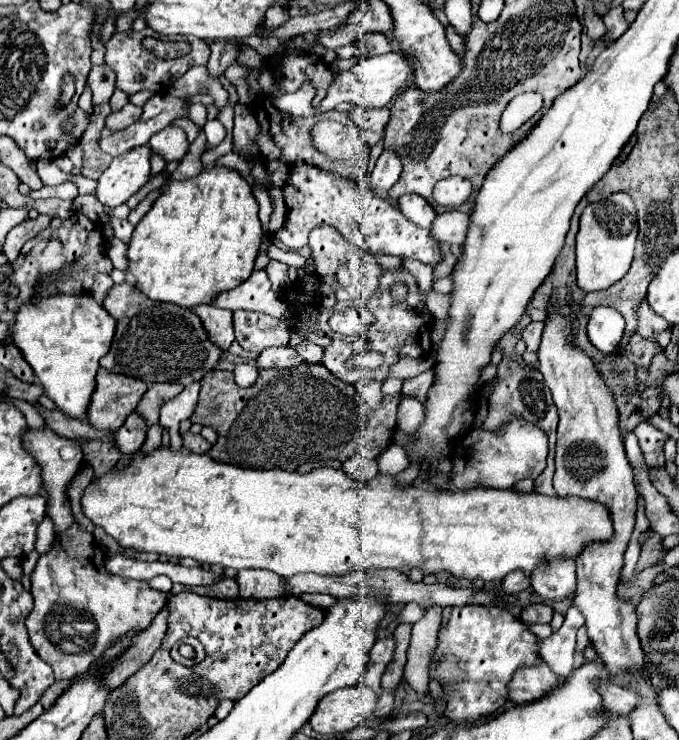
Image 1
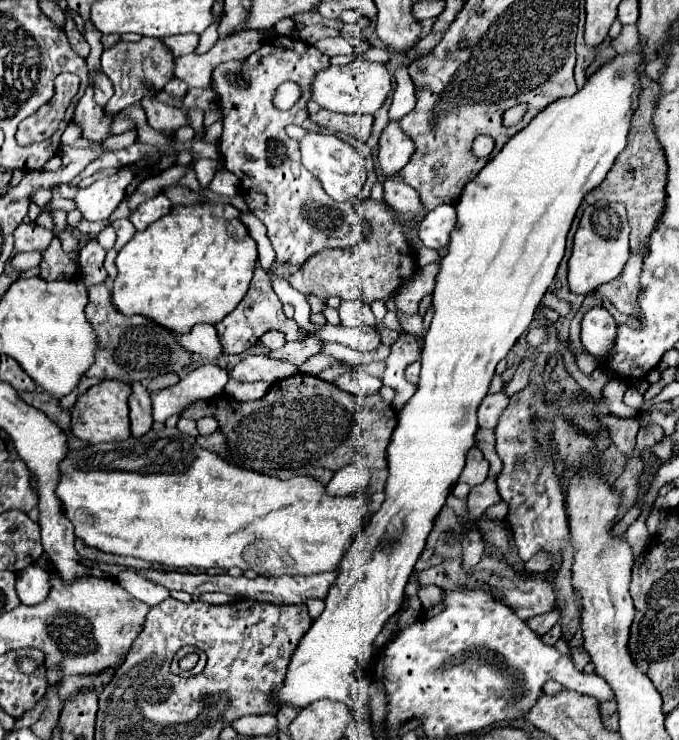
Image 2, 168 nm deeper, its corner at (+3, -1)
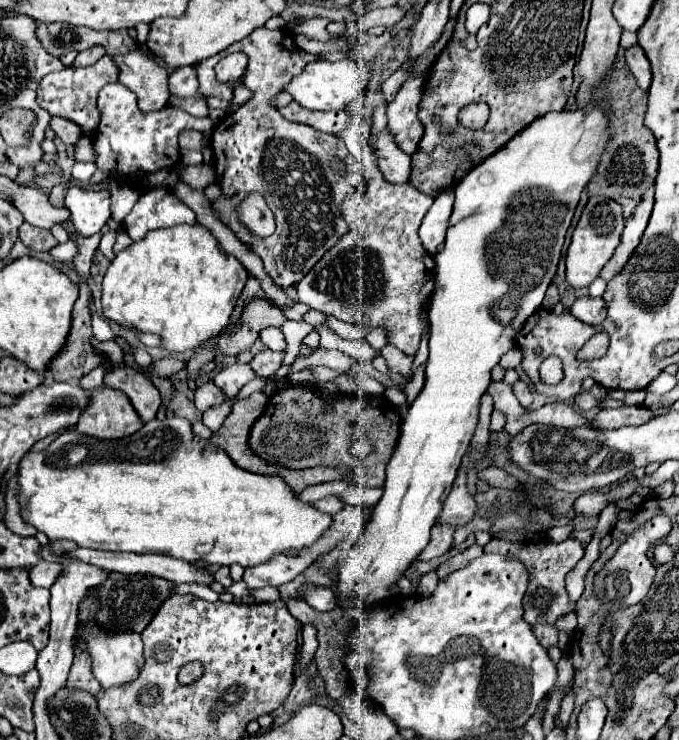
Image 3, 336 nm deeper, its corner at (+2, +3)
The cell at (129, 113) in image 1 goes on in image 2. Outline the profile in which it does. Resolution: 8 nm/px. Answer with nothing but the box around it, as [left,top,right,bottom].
[73,88,113,142]

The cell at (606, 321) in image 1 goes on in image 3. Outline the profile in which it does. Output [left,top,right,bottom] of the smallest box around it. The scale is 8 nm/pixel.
[570,296,606,326]

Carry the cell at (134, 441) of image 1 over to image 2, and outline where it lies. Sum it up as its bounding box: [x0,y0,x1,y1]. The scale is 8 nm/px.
[129,382,151,436]

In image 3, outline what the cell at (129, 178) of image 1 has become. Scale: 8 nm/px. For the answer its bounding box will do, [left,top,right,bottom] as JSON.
[66,186,110,236]

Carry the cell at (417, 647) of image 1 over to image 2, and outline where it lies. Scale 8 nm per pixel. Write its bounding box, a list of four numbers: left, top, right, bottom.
[417,586,443,612]

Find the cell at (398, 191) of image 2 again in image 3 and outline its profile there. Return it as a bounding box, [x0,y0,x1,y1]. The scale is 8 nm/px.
[372,128,412,184]

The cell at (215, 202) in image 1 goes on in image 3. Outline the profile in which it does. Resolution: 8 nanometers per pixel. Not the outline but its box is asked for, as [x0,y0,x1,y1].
[102,224,246,354]

